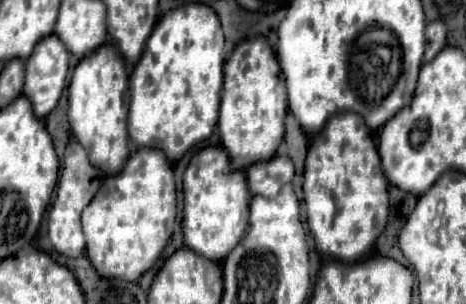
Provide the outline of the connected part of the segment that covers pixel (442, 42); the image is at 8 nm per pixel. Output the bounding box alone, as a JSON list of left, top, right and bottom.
[424,19,446,63]

